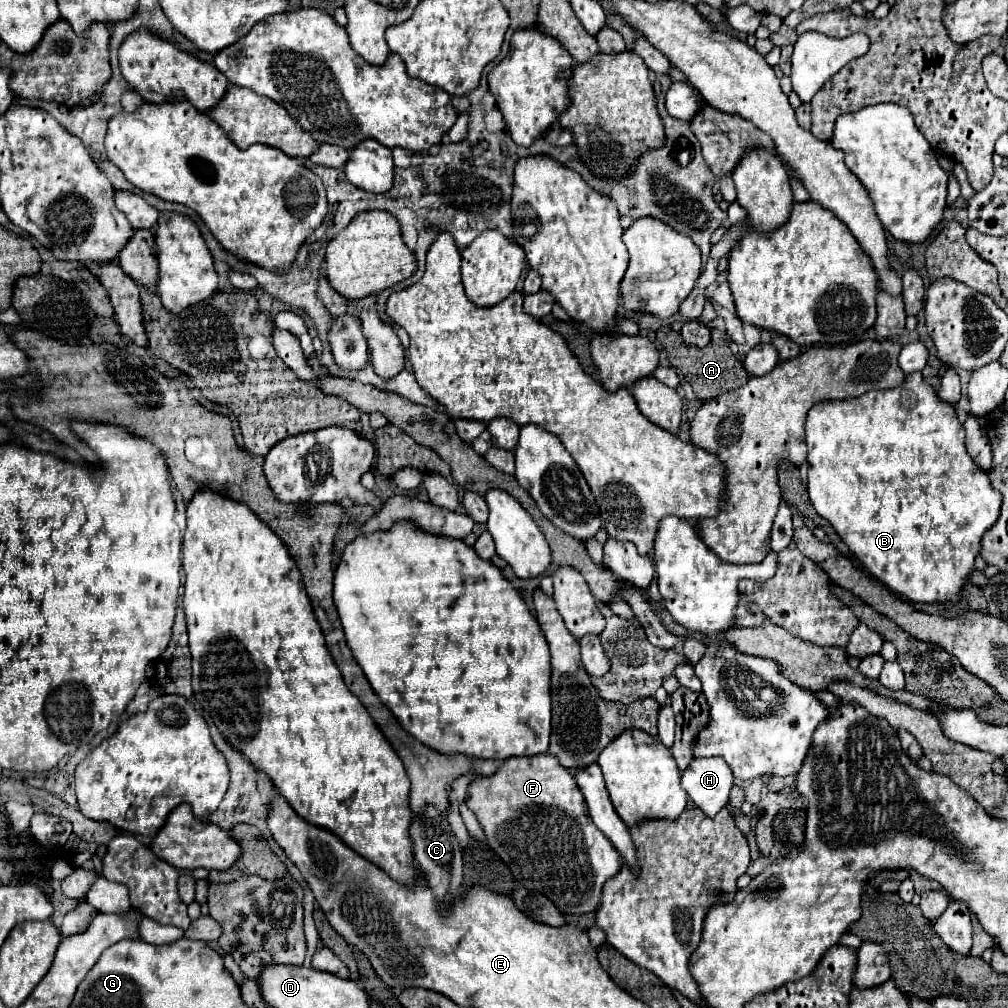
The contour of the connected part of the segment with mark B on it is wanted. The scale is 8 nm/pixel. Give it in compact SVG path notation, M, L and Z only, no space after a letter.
M921 372L907 375L905 383L895 389L887 391L871 391L863 395L861 399L847 399L847 401L825 401L813 405L813 409L807 415L807 447L809 447L809 477L807 477L807 491L813 507L821 517L825 517L841 541L849 547L849 551L863 563L863 567L877 577L881 583L885 583L891 591L905 597L907 601L915 603L957 603L961 599L961 591L965 583L969 581L973 569L975 569L975 557L981 551L981 537L987 529L995 525L999 519L1001 509L1001 493L995 491L989 483L989 477L983 469L979 469L969 453L965 451L965 431L959 423L955 409L951 405L943 405L937 397L937 393L923 381Z

